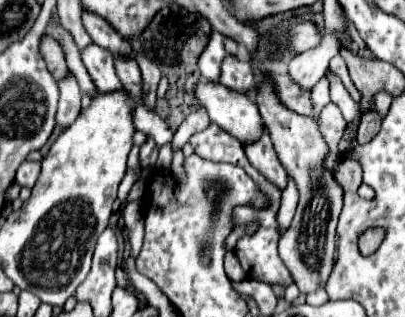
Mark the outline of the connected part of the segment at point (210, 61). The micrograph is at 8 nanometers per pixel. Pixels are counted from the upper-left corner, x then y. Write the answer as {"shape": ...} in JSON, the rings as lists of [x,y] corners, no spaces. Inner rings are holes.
{"shape":[[[212,30],[210,38],[208,38],[208,44],[206,44],[206,50],[202,50],[202,54],[198,58],[198,68],[200,68],[200,72],[202,72],[202,76],[206,80],[218,80],[220,64],[222,64],[224,56],[226,56],[222,38],[224,38],[222,34]]]}

